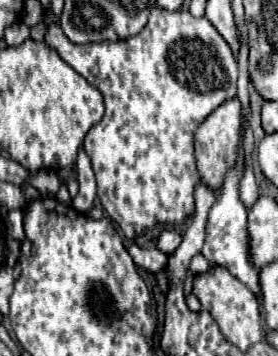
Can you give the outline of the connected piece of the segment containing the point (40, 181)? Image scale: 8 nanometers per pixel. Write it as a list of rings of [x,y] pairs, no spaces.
[[[43,169],[41,173],[37,173],[37,175],[31,177],[31,185],[33,185],[43,197],[55,197],[61,181],[59,181],[59,177],[57,177],[55,171]]]

